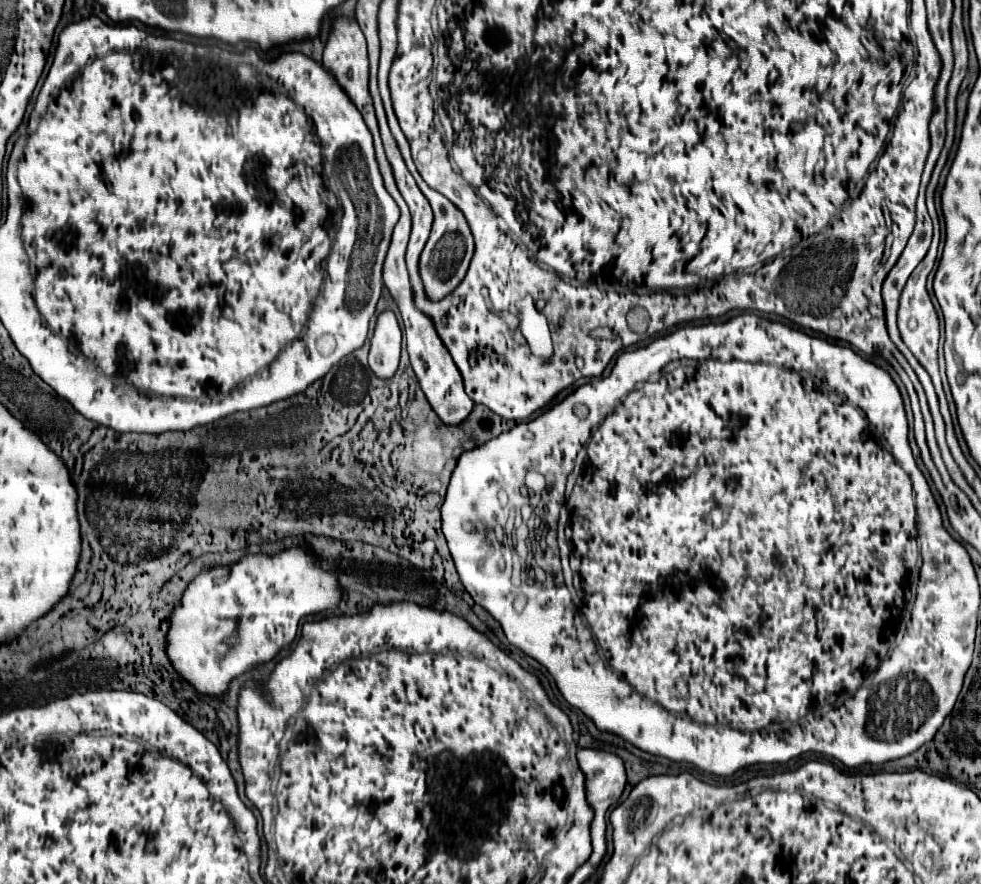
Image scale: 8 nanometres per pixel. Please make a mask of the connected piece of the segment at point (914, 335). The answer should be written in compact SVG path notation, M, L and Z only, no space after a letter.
M924 257L922 263L910 275L910 279L908 279L908 283L906 283L904 291L902 291L902 297L900 297L898 329L900 329L900 337L906 343L906 347L914 353L914 357L920 361L920 365L928 371L932 383L934 383L936 395L938 395L940 411L944 411L944 409L948 409L948 403L946 403L946 395L944 395L944 389L942 389L942 381L940 381L940 373L938 373L938 357L936 357L938 339L940 339L940 331L938 331L940 321L938 321L936 309L934 309L934 305L930 301L930 295L926 291L926 277L928 277L930 271L932 271L932 267L926 267L926 257Z

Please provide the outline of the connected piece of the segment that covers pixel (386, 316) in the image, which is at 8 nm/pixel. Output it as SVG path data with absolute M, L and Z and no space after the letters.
M382 311L374 327L370 357L368 357L370 369L382 379L390 379L398 369L400 337L402 333L394 311Z

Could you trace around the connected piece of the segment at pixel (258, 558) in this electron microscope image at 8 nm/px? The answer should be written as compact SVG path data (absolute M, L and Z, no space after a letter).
M292 547L276 553L274 557L266 555L248 555L230 567L204 569L184 591L182 605L176 607L170 619L168 631L168 657L174 669L190 681L200 693L218 695L228 689L230 679L244 673L256 663L270 661L282 647L290 645L296 637L298 621L310 613L326 611L338 605L340 587L334 571L324 571L310 553L308 547Z

